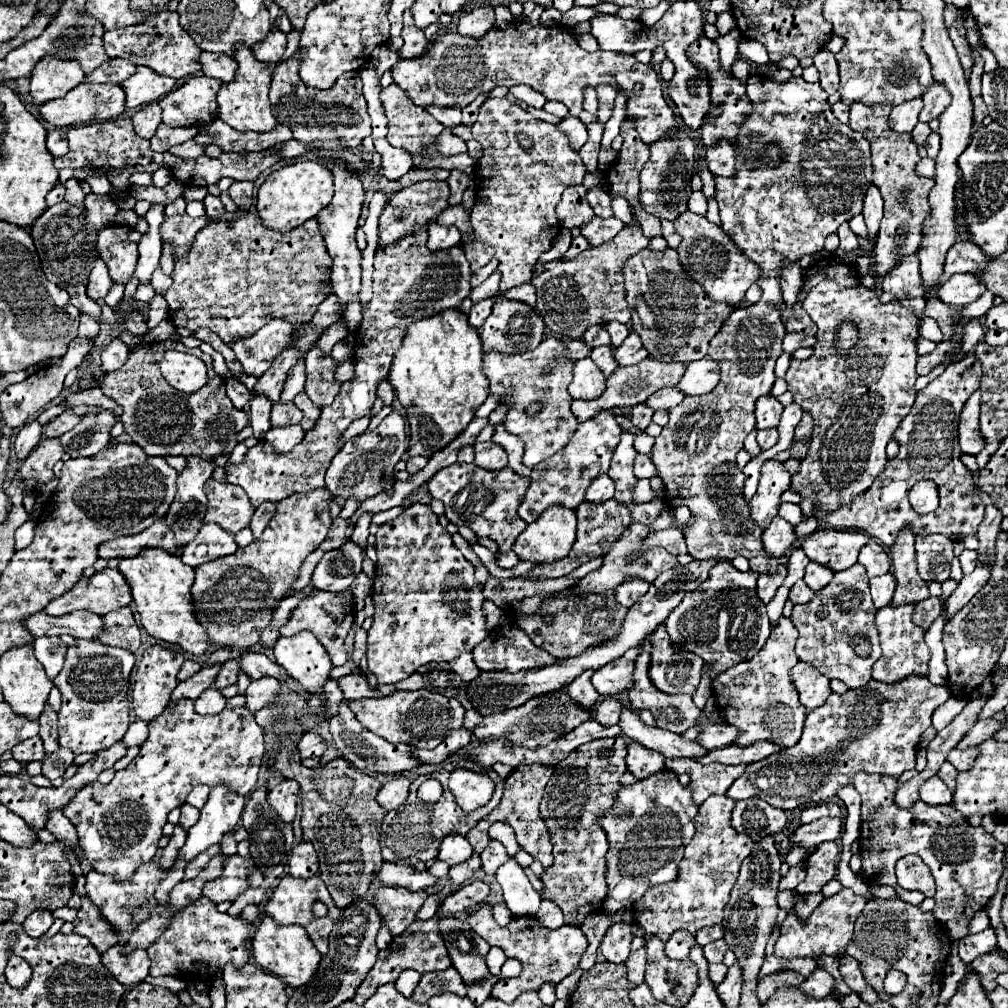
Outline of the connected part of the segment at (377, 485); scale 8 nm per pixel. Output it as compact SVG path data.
M390 412L382 422L388 422L388 436L382 436L378 432L364 432L350 442L344 444L344 448L334 456L328 472L326 472L326 488L334 496L356 496L360 502L366 498L376 496L378 492L390 490L394 484L394 466L404 456L408 444L406 444L406 424L404 418L398 412Z

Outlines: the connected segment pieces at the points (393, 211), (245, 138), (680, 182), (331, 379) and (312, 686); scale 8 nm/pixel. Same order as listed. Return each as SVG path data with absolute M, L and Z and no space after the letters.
M424 180L408 188L402 188L398 194L392 196L392 200L386 204L380 216L380 244L392 244L400 240L400 236L408 236L416 228L422 228L430 220L436 220L436 216L448 206L448 196L450 188L446 182L440 180Z
M216 118L212 124L208 124L200 130L208 132L214 138L214 144L222 146L224 152L238 152L238 154L268 150L274 144L290 140L290 136L292 136L290 128L286 128L282 124L276 124L276 128L266 134L256 134L256 132L238 132L232 126L224 124L220 118Z
M678 130L672 138L650 146L650 160L640 172L640 204L648 214L674 222L682 212L686 212L686 204L692 194L690 178L694 176L694 150L696 144L686 130Z
M316 344L306 354L306 392L318 408L332 404L340 390L340 382L336 382L336 366L332 356L324 354Z
M304 630L292 638L278 638L274 656L276 662L310 694L320 694L324 698L322 686L328 680L332 662L312 632Z

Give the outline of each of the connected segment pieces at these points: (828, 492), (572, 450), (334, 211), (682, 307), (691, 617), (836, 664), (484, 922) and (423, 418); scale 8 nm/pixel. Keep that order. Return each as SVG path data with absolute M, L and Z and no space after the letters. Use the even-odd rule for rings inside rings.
M832 280L818 282L804 298L802 308L808 312L812 322L818 326L818 344L814 348L814 356L808 360L792 360L786 372L788 390L794 394L794 402L804 410L810 412L814 418L814 432L810 440L810 448L806 458L802 460L802 468L796 476L792 476L792 488L804 496L816 496L818 508L824 512L832 512L832 508L840 508L860 492L866 492L872 486L872 480L882 472L886 466L886 444L892 440L894 430L898 428L900 420L910 412L916 390L914 382L916 374L916 338L920 336L920 320L913 309L904 307L899 301L880 304L876 292L856 286L856 288L842 288ZM842 322L856 324L858 342L848 354L836 352L836 332Z
M602 410L602 412L598 412L598 416L592 416L586 422L580 422L574 436L570 438L570 442L560 452L556 452L554 456L550 456L544 462L540 462L532 470L532 476L530 476L532 484L524 496L524 502L520 504L518 516L530 524L548 506L554 506L554 504L574 510L584 500L584 492L590 486L590 482L594 478L598 478L600 474L608 472L614 448L620 442L620 434L622 434L622 428L618 426L612 410Z
M332 164L332 166L328 166L328 170L334 176L334 198L332 198L330 206L324 208L324 212L320 212L320 216L316 216L316 220L318 220L322 236L326 240L328 254L334 260L334 266L332 266L334 294L346 306L348 302L352 302L360 294L360 272L362 272L360 260L362 260L362 254L356 248L356 228L358 228L360 210L362 210L362 204L364 204L364 188L362 188L360 176L350 172L348 166Z
M650 248L628 258L624 266L624 282L628 290L628 304L632 308L632 328L642 338L648 356L660 362L682 362L690 364L708 354L708 342L718 334L722 322L730 316L732 308L724 302L714 302L708 298L704 286L688 278L686 268L682 268L676 250L654 252ZM642 296L656 316L656 326L642 326L636 314L636 298Z
M718 562L716 568L712 568L710 578L696 592L688 592L682 604L676 606L666 620L666 632L670 636L670 642L676 646L682 646L686 652L700 656L704 660L704 668L706 666L710 668L712 680L718 674L732 668L734 664L754 658L770 636L766 606L756 596L756 580L758 580L756 572L738 572L730 562Z
M862 564L836 572L832 582L814 594L812 602L798 604L792 610L792 624L800 632L796 656L812 664L828 678L842 680L848 688L862 688L872 678L872 666L880 658L878 630L874 624L876 608L870 598L868 574Z
M484 904L480 910L470 914L468 924L472 930L482 936L490 946L498 946L504 950L508 958L516 958L522 962L522 972L516 978L498 978L492 988L492 996L502 1002L514 1002L526 990L540 990L542 984L558 984L568 974L578 968L580 956L588 948L588 940L580 928L568 928L566 924L550 930L542 926L536 918L512 918L506 926L500 926L492 918L492 906Z
M458 310L440 312L440 316L410 324L388 376L410 422L410 456L432 458L434 452L446 448L472 422L478 406L490 394L482 356L478 330Z

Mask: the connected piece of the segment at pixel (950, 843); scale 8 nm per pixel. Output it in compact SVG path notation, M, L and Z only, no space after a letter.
M856 772L852 786L860 792L862 796L862 824L860 824L860 836L858 836L858 846L860 846L860 856L862 856L862 874L866 876L868 884L888 884L896 888L898 896L904 902L914 904L914 896L920 896L920 892L910 892L902 890L896 884L894 876L894 864L906 856L906 854L918 854L924 864L930 868L934 882L936 882L936 893L934 896L936 906L932 914L936 916L938 922L942 922L948 930L952 940L960 940L968 934L968 924L974 918L976 912L984 910L990 902L990 898L998 890L998 880L1002 876L1002 856L1004 856L1004 844L994 840L992 834L988 834L982 826L974 828L968 824L968 820L954 810L952 806L928 806L922 800L918 800L912 808L902 810L894 802L894 794L898 790L898 778L894 776L880 776L880 774L866 774L866 772Z

